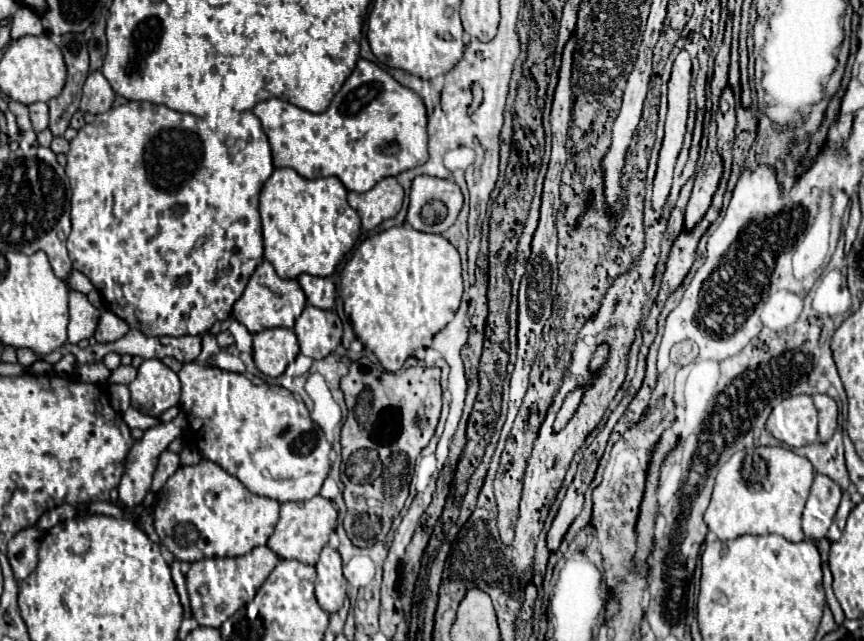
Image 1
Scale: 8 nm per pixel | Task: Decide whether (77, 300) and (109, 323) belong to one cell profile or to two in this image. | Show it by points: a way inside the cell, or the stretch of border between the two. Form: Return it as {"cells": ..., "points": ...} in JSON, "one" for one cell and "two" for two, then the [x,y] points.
{"cells":"two","points":[[93,341],[94,333],[96,333],[96,329],[98,329],[100,317],[102,317],[102,315],[106,311]]}

